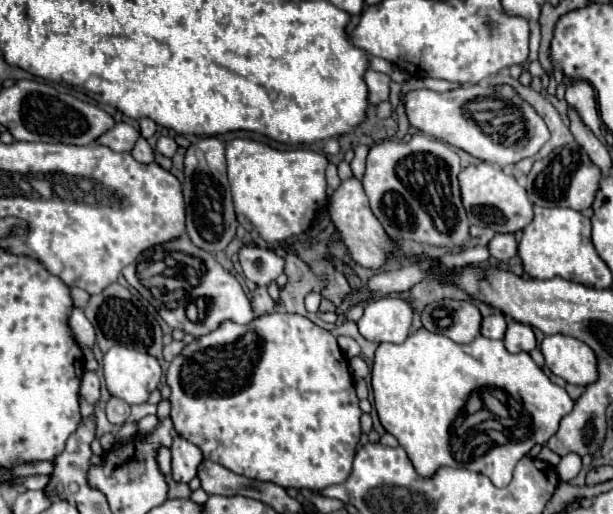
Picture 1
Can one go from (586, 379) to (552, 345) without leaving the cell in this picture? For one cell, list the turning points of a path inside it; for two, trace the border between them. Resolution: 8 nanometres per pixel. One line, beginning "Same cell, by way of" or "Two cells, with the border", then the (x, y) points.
Same cell, by way of (584, 375), (560, 341)

